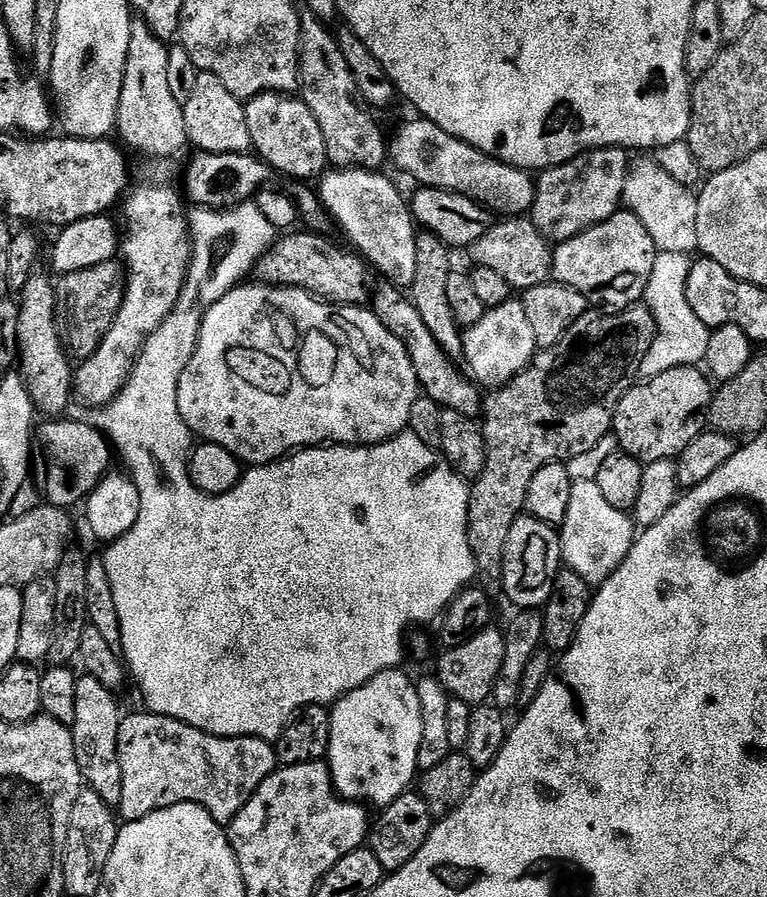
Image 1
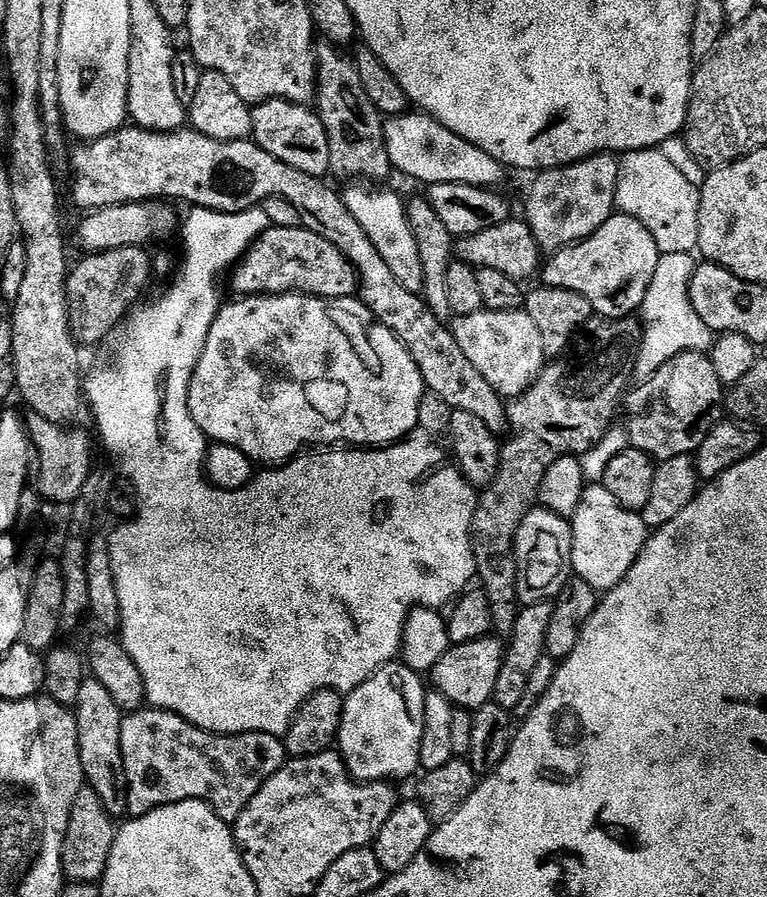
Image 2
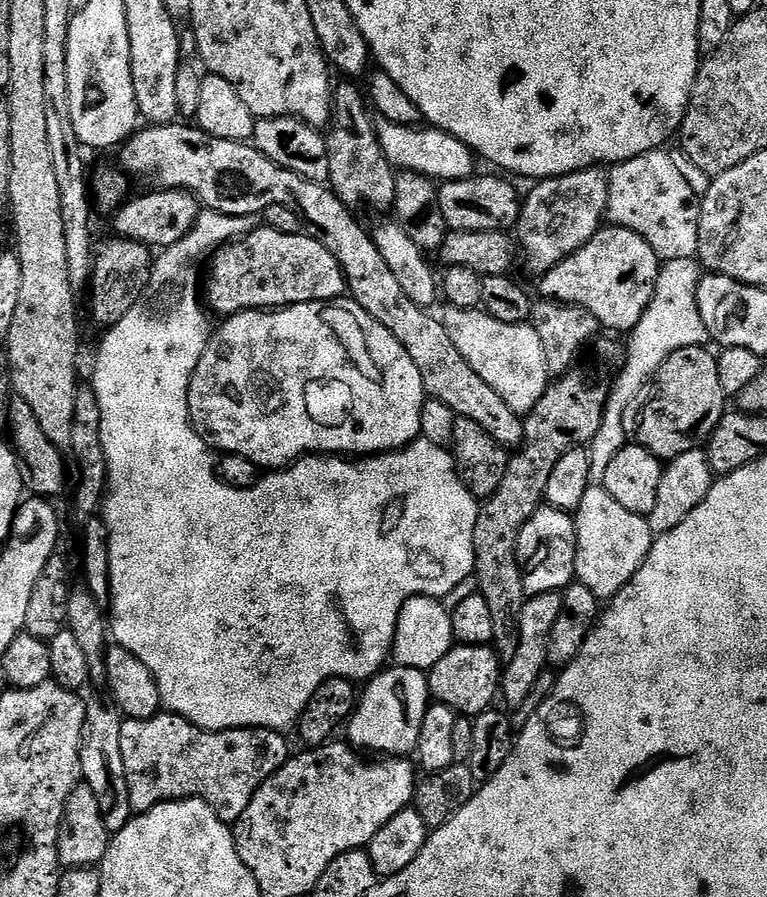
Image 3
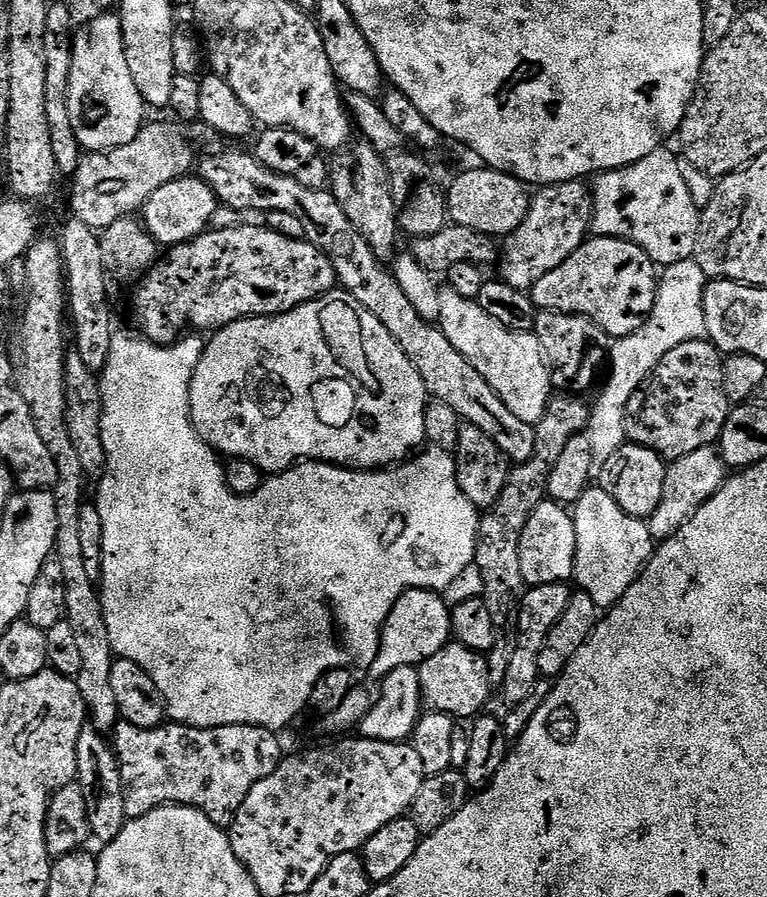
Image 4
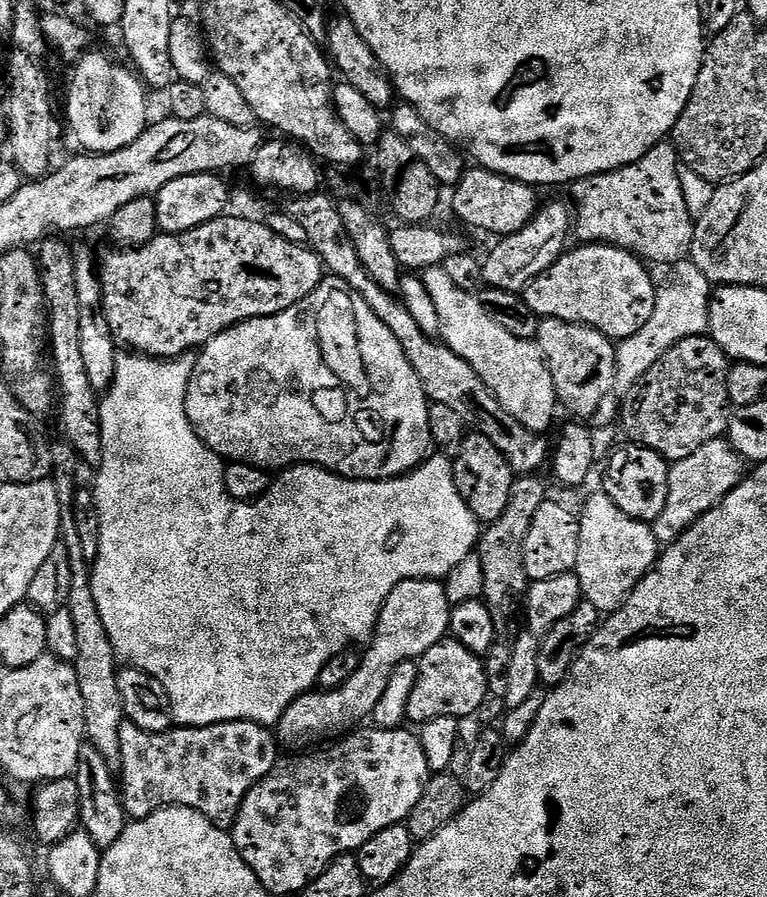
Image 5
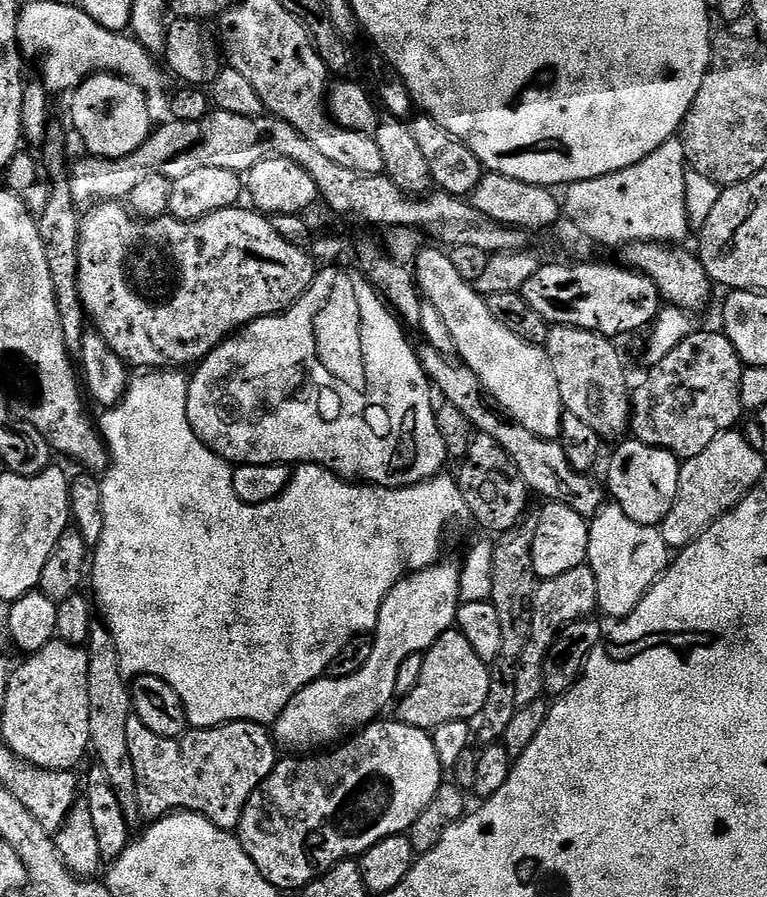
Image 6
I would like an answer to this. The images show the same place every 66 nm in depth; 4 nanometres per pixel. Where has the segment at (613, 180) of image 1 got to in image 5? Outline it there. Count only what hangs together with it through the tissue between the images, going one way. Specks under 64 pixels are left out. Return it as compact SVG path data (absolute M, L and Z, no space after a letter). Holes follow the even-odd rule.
M547 204L539 209L537 216L522 230L495 241L489 256L483 257L484 282L488 288L507 292L527 293L530 282L541 276L554 262L558 262L569 247L568 235L574 232L574 212L564 204Z

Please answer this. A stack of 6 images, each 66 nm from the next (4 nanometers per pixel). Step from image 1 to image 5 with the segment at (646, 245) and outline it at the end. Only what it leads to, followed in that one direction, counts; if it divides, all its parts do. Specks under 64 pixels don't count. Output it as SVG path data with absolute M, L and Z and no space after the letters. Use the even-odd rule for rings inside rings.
M588 242L580 247L584 248L573 247L565 251L560 260L550 266L550 270L530 282L526 293L530 310L534 310L534 314L541 318L561 319L562 322L593 328L613 342L621 342L638 334L654 314L658 289L657 282L652 281L651 274L644 269L645 261L636 253L616 248L613 244Z

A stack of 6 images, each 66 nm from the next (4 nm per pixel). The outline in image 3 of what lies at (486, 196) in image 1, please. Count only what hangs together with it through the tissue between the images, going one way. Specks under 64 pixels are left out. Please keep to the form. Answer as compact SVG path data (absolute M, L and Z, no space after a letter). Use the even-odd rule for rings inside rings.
M383 118L375 121L378 142L392 163L392 167L400 172L417 172L428 176L433 182L449 180L468 180L477 171L477 157L458 138L441 128L431 126L413 126L410 124L395 124Z

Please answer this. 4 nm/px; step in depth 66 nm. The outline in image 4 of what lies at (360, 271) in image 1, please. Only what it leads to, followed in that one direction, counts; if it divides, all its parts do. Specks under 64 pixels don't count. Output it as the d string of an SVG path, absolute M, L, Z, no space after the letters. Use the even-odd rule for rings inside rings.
M237 222L227 228L213 227L207 232L203 232L201 236L195 236L190 242L185 244L173 244L167 249L168 257L157 259L156 263L139 277L138 283L135 285L136 293L132 296L132 312L136 315L136 324L145 340L153 340L155 344L174 344L177 340L185 335L184 327L189 324L189 329L204 330L200 328L212 328L211 330L219 330L233 324L239 320L248 320L252 316L281 316L284 312L294 310L298 306L302 306L306 302L316 300L319 296L324 296L337 287L338 281L336 271L330 262L330 258L322 250L318 250L313 244L309 244L307 240L295 240L294 238L286 238L282 234L278 234L274 230L270 230L267 226L256 224L243 224Z

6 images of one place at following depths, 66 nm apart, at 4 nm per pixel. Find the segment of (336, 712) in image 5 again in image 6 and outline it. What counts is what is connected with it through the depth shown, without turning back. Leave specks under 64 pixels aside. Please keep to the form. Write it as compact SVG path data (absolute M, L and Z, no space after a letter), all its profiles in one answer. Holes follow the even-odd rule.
M437 562L420 572L409 572L403 580L398 581L386 594L382 602L382 610L378 614L378 622L371 637L372 651L366 664L354 674L348 677L321 678L313 684L308 684L282 710L274 725L274 739L281 749L288 754L308 754L313 750L324 750L329 746L336 746L345 738L351 737L368 727L381 715L380 711L391 702L392 696L397 695L396 683L398 682L398 670L402 670L402 662L406 658L418 656L428 651L438 638L442 638L444 632L449 631L455 625L456 611L461 606L459 592L460 567L459 563L444 564Z

